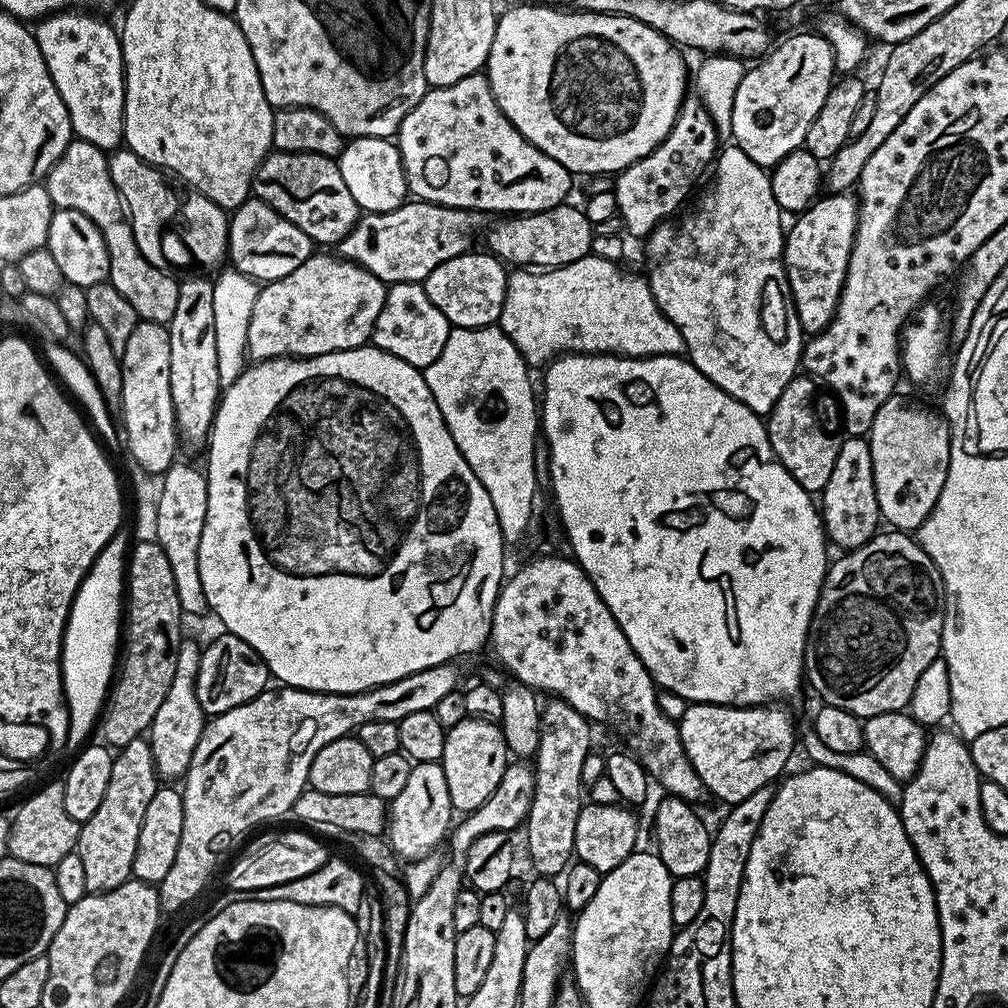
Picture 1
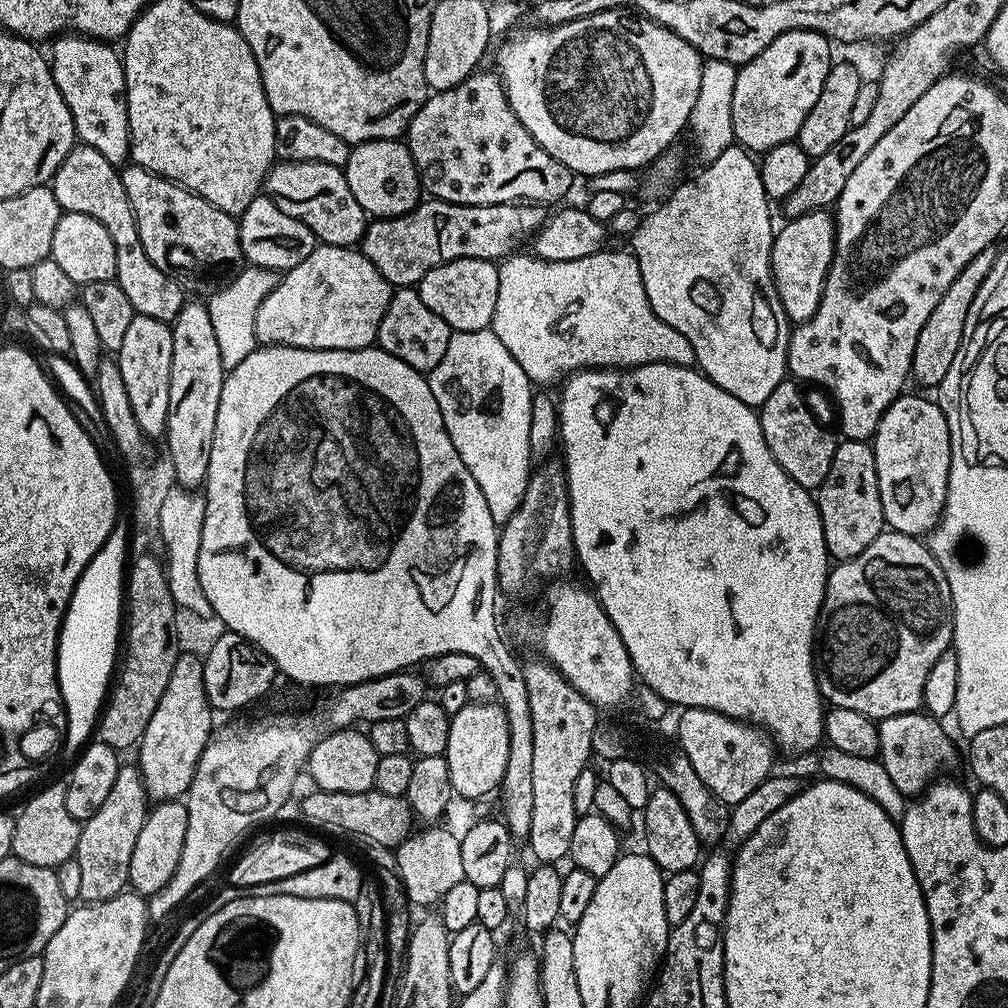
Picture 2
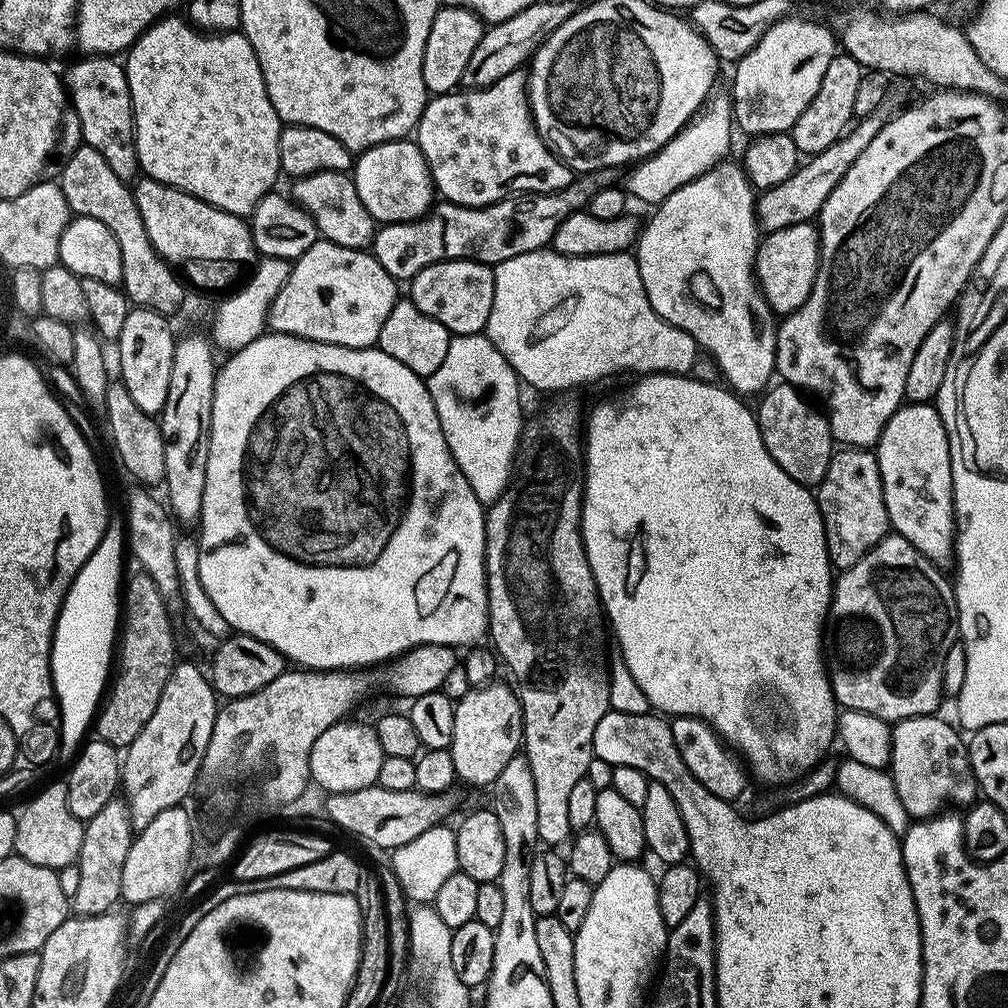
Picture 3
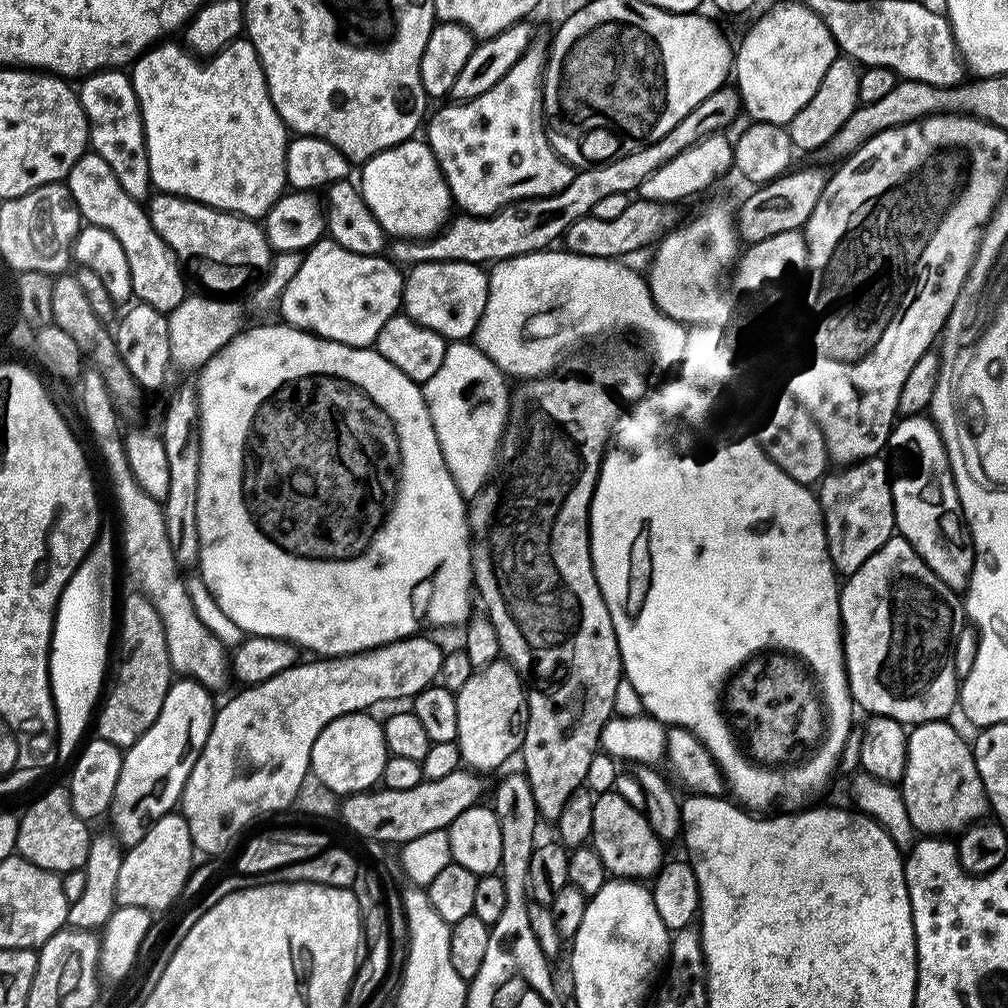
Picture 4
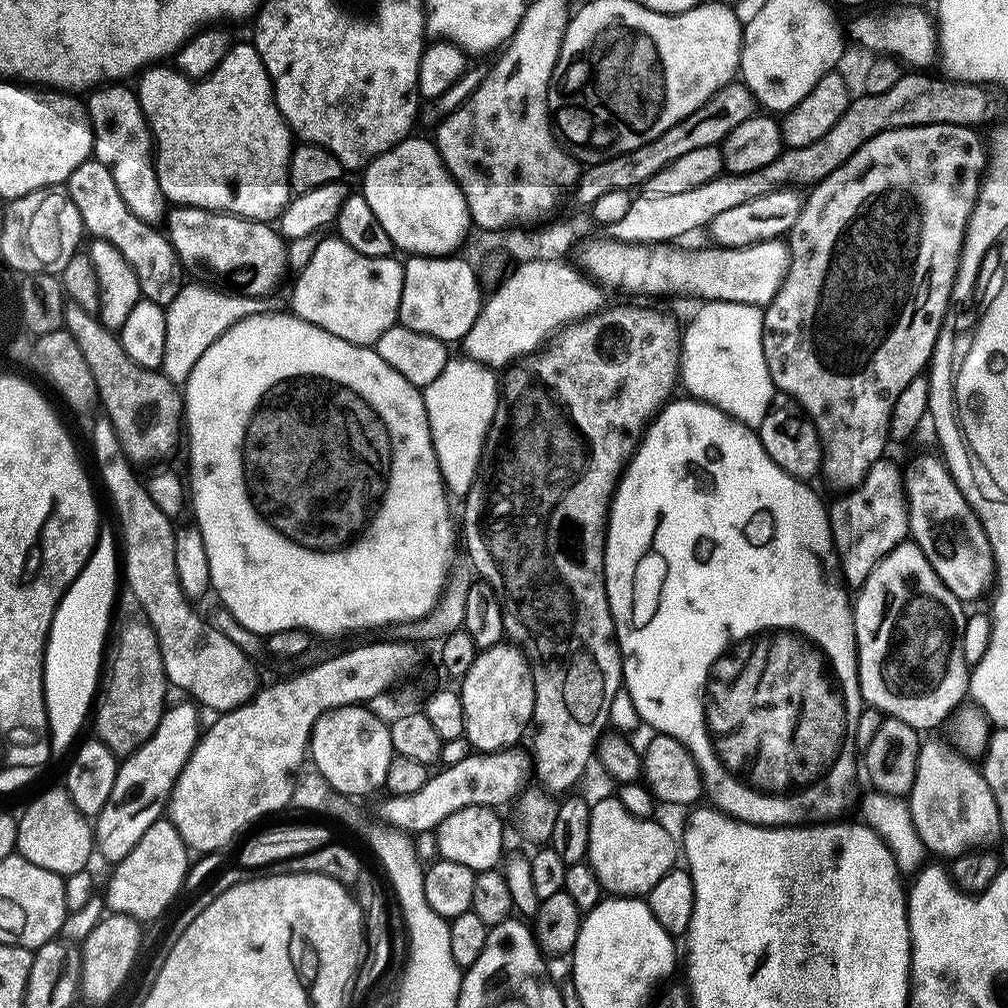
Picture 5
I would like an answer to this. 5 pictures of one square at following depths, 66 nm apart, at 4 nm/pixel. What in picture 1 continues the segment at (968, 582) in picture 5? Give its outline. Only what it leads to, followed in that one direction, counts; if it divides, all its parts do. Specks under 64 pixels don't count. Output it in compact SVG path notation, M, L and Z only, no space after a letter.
M894 394L889 400L882 402L882 406L878 406L878 414L874 414L874 422L866 439L870 446L870 458L874 462L874 490L878 494L883 523L896 530L918 530L934 510L938 494L942 494L942 486L946 486L952 429L937 409L936 413L934 409L927 408L918 401L907 400L900 395Z

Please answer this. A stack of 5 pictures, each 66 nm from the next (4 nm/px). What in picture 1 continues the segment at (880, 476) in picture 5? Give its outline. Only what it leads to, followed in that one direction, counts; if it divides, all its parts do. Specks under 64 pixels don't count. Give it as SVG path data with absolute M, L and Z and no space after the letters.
M862 436L841 439L838 459L830 482L822 493L822 519L827 539L840 550L860 548L871 536L875 536L882 524L878 494L874 490L874 462L870 458L870 446Z

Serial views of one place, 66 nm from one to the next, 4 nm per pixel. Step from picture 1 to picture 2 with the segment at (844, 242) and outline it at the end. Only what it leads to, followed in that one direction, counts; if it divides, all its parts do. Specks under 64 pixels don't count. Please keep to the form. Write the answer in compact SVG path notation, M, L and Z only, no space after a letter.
M828 210L808 212L804 216L793 216L788 224L779 225L772 241L772 276L776 280L778 298L793 325L804 324L820 305L828 267L836 249L836 221Z

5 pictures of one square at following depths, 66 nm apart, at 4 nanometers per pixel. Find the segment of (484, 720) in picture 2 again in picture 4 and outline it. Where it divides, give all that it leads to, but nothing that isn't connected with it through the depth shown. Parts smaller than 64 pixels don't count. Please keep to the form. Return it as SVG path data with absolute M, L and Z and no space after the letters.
M495 660L490 666L473 671L471 678L456 692L458 706L458 734L455 741L460 747L461 761L471 771L489 774L500 768L512 755L519 753L524 747L524 723L528 717L528 694L521 673L517 672L507 660Z

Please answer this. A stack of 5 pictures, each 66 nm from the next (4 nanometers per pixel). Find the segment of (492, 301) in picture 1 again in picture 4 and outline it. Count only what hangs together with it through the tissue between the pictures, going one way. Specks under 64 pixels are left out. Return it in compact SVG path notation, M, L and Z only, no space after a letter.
M466 262L413 264L404 277L403 315L437 332L449 342L464 342L475 333L488 301L488 272Z

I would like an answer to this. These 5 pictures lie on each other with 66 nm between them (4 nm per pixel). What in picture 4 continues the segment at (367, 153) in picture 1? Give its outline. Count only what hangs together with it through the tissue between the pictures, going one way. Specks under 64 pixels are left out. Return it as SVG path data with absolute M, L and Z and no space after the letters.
M413 138L374 154L359 169L358 187L366 206L392 238L424 238L448 223L454 201L446 178L427 142Z

